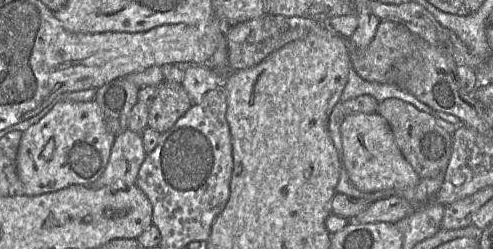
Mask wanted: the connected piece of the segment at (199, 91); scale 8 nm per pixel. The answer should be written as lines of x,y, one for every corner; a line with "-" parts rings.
208,64
186,66
182,86
188,93
193,105
199,104
204,95
221,85
222,80

